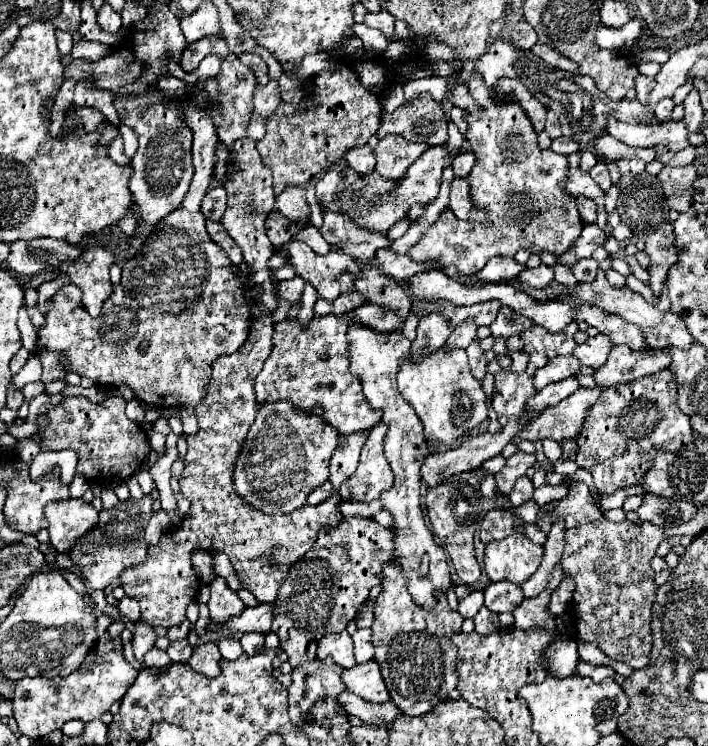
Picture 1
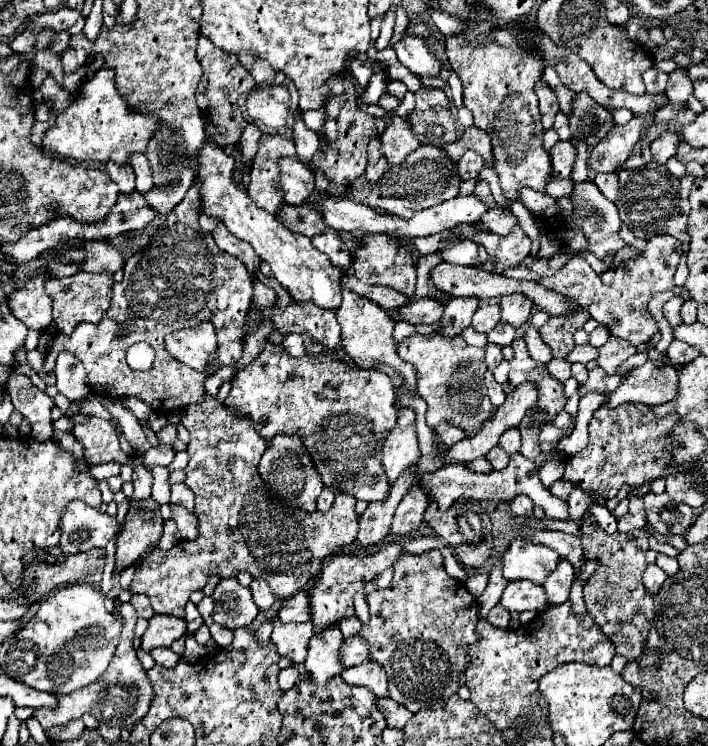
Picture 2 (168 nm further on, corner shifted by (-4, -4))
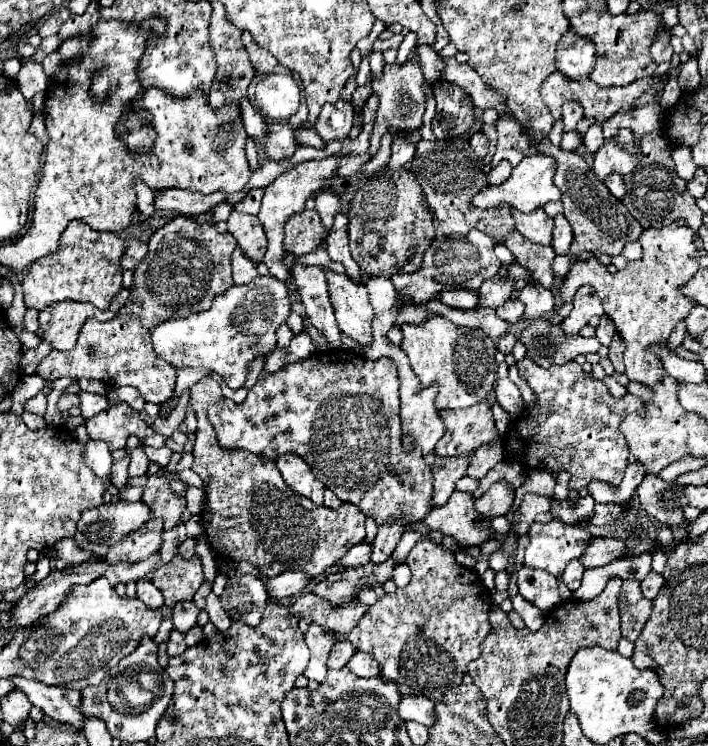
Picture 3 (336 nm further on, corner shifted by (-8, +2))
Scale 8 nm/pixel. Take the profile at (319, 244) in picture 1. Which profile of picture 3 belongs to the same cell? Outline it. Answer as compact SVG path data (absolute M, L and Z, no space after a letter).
M337 214L335 216L335 224L327 236L327 252L329 256L335 260L335 262L341 262L349 274L351 280L361 280L361 268L357 266L357 262L351 258L351 252L349 252L349 240L347 240L347 218L343 214Z

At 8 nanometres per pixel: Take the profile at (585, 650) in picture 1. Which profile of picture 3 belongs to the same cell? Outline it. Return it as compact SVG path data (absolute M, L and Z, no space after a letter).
M591 538L579 562L585 568L591 566L605 566L617 558L623 558L623 542L617 538Z

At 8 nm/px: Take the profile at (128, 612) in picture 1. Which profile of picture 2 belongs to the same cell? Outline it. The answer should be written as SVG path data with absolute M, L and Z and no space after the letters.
M133 594L131 604L133 604L133 608L139 612L141 618L147 618L147 620L149 620L149 618L155 616L155 612L153 612L153 608L151 608L151 604L149 604L149 598L147 598L145 594Z

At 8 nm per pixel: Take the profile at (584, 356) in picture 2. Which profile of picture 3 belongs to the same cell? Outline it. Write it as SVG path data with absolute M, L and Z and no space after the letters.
M533 320L521 334L521 342L527 348L529 358L541 366L565 364L579 354L597 352L601 348L597 338L583 338L579 334L565 336L561 328L551 326L547 320Z

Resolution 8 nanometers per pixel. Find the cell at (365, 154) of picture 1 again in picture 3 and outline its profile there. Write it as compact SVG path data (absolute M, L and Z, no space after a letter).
M395 138L391 144L391 158L389 158L389 168L401 168L405 166L415 154L415 144L405 140L405 138Z

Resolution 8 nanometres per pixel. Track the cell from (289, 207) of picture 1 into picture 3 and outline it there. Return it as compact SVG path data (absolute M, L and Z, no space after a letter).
M269 124L269 138L267 138L267 152L271 160L287 160L295 154L297 142L293 138L291 124Z

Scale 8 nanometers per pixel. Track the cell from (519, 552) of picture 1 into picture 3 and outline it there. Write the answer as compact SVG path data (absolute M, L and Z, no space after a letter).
M559 520L533 524L529 528L529 546L525 548L523 564L561 576L565 566L581 556L589 536L591 534L581 526L561 524Z

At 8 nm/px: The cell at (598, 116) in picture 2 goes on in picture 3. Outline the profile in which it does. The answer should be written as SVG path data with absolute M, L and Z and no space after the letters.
M595 124L595 126L591 126L589 130L587 130L587 134L585 134L585 138L583 138L583 144L587 146L587 150L589 152L595 152L601 144L603 144L603 132L601 132L601 126L599 124Z

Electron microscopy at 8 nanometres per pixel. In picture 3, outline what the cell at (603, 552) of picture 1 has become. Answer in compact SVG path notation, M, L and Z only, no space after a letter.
M625 580L621 584L621 598L619 598L619 614L621 614L621 632L623 638L635 642L641 634L643 626L651 616L651 600L647 600L641 592L641 582Z

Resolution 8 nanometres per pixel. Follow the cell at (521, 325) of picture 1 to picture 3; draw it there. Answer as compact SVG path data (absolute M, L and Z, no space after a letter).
M431 300L427 302L427 308L431 312L435 312L437 316L445 316L449 318L453 324L459 326L467 326L467 328L475 328L481 330L485 336L497 340L501 336L505 336L509 332L509 322L501 320L499 316L495 316L495 312L491 308L475 308L475 310L457 310L457 308L449 308L445 304L441 304L439 300Z

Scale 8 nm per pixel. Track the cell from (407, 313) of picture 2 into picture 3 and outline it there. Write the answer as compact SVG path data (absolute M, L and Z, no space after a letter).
M443 290L437 294L437 300L459 310L471 310L477 306L477 294L471 290Z

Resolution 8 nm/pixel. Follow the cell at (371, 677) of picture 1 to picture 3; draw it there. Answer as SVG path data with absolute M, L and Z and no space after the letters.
M357 652L349 662L347 662L347 668L361 676L361 678L379 678L379 664L377 660L367 654L367 652Z

